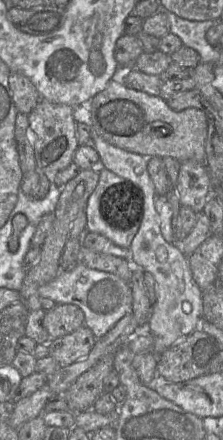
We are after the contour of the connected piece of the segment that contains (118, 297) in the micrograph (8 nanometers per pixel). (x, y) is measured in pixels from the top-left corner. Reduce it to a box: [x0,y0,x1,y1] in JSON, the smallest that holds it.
[39,263,132,339]

